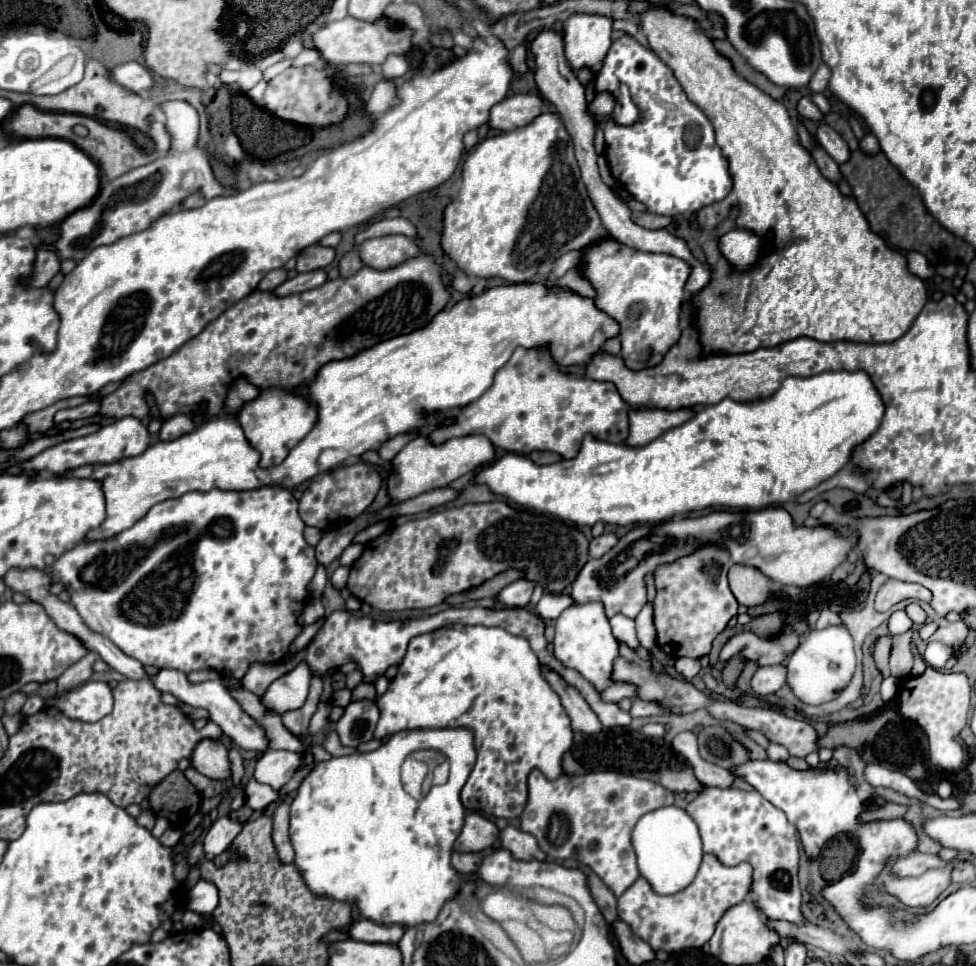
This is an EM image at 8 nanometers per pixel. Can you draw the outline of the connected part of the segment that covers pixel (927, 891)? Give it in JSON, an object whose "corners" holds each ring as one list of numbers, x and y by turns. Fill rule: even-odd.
{"corners":[[935,868,917,878,889,878,887,892,895,894,905,906,917,908,931,904,945,886,951,884,951,868]]}

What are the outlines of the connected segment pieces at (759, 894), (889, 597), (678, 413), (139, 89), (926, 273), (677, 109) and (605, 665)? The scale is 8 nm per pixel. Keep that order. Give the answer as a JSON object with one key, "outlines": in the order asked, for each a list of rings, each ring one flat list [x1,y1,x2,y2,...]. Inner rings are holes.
{"outlines":[[[705,788,685,810,699,826,705,852,715,854,725,866,737,866,741,862,749,862,753,866,753,886,749,898,769,920,787,920,797,926,805,924,797,880,797,828,779,808,755,790,743,792,739,788]],[[889,580,875,598,875,608,879,612,889,610,895,602,899,600,919,600,919,602,929,602,933,598,931,590,921,586,921,584,911,584,911,582,901,582,901,580]],[[635,408,629,412,629,438,625,440,627,446,649,444,659,436,659,432,667,432,667,428,675,428,687,422,695,412,691,408,679,410,663,410,663,408]],[[127,62,123,66,113,68,111,78,135,94,145,94,155,86,151,72,137,62]],[[909,252,909,254,907,254,907,262,909,262,909,270,911,270,915,276,923,278,923,280,933,274,933,268,931,268,929,262,925,260,925,256,919,254,919,252]],[[623,36,613,42,609,54,603,62,603,68,597,76,597,92,609,90,617,94,619,84,627,84,633,100,639,104,643,118,633,126,617,126,613,122,605,122,605,156,611,168,611,174,617,176,617,182,623,184,635,200,643,202,649,212,675,216,683,212,697,212,703,206,709,206,717,200,723,200,731,190,731,176,727,170,727,160,721,154,721,148,715,142,715,132,707,116,687,98,671,68,647,46,639,44,633,36]],[[593,602,563,610,555,624,553,654,565,668,577,670,597,692,609,688,613,684,613,664,619,658,619,642,611,634,603,604]]]}

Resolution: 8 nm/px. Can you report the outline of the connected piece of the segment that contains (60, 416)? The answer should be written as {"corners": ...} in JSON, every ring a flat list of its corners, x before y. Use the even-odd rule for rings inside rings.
{"corners":[[85,402,77,408,71,408,71,410,59,410,55,414,55,424,63,422,63,420,85,420,85,418,91,418,95,414,99,414,101,410,101,402]]}

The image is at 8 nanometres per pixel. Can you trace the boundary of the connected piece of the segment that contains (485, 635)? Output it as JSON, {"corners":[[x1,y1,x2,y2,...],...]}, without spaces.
{"corners":[[453,624,453,626,445,626,439,628,435,632,427,632,427,634,419,634,409,642,407,654,399,664,397,676,391,680,387,692,383,696,377,698,377,706,381,710,381,718,375,730,375,738,383,740,395,732,401,730,415,730,415,728,471,728,475,732,475,750,477,750,477,762,475,768,471,770,471,778,465,782,463,790,461,790,461,804,465,806,465,810,469,812,485,812,485,814,493,814,493,816,503,816,503,818,519,818,525,802,527,802,527,776,533,768,539,768,549,780,557,780,563,774,563,754,571,748,573,744,573,728,571,728,571,720,565,712,565,708,561,706,559,696,551,690,551,686,547,684,547,680,543,680,541,670,539,670,539,660,537,654,531,650,531,646,527,644,527,640,523,640,521,636,513,636,503,628,487,628,487,626,465,626,463,624]]}

